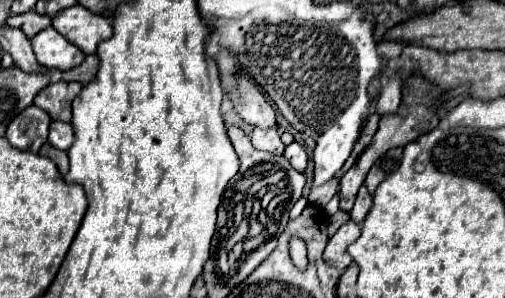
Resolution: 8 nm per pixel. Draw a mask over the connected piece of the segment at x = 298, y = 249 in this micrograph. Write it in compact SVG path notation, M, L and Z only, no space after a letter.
M293 237L289 245L291 245L291 247L289 247L289 251L291 251L291 259L293 259L293 263L295 263L295 265L297 265L299 269L305 269L305 265L307 265L307 253L305 253L305 243L303 243L301 239Z

